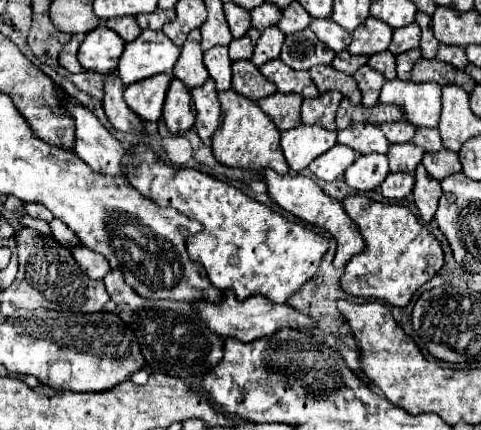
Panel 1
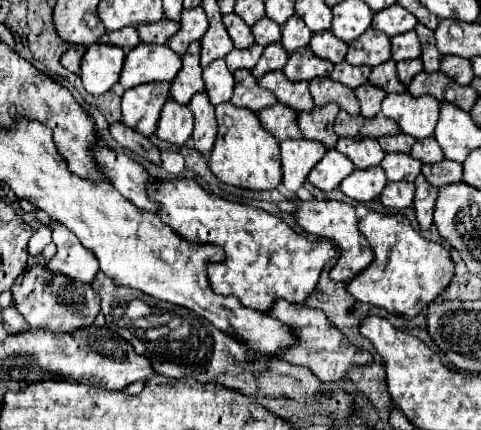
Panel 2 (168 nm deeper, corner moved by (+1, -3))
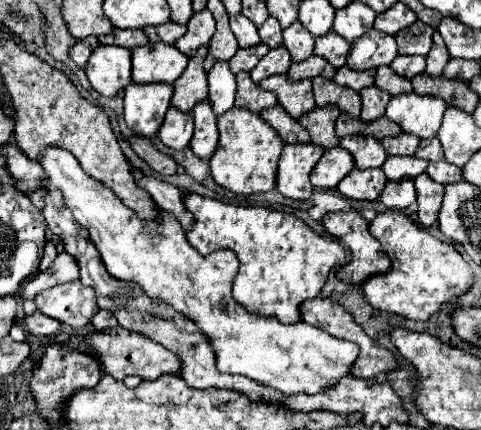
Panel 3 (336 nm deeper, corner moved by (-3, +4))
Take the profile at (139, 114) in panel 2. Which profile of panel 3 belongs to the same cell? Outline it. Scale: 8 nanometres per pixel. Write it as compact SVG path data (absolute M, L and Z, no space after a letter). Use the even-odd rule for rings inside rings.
M130 84L124 90L126 126L144 138L152 138L170 108L172 84Z

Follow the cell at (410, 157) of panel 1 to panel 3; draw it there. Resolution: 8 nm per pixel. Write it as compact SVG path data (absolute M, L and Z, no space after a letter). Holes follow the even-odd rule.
M388 156L382 170L388 180L398 182L404 178L410 178L410 180L416 178L418 174L426 172L426 166L428 166L428 162L420 160L416 156Z

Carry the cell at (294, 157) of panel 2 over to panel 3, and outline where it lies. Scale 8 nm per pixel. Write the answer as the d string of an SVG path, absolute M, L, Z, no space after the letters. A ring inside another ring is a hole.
M286 144L278 164L278 192L292 200L308 200L314 190L308 176L322 154L324 148L316 144Z

